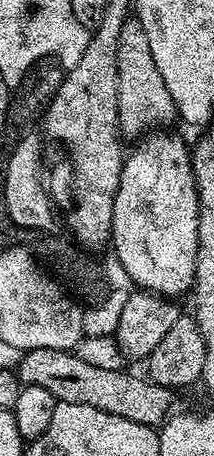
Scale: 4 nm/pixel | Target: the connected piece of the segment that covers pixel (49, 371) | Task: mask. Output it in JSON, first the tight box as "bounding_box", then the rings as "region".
{"bounding_box":[16,347,173,427],"region":[[[49,347],[27,349],[20,360],[16,369],[17,376],[23,385],[38,385],[54,394],[56,400],[77,403],[78,405],[93,406],[95,409],[103,410],[108,414],[127,418],[132,422],[138,422],[139,425],[150,425],[159,427],[168,419],[172,408],[173,389],[164,388],[160,384],[154,383],[147,377],[134,376],[125,369],[108,369],[97,366],[91,366],[85,360],[82,360],[77,353],[73,351],[50,350]]]}

